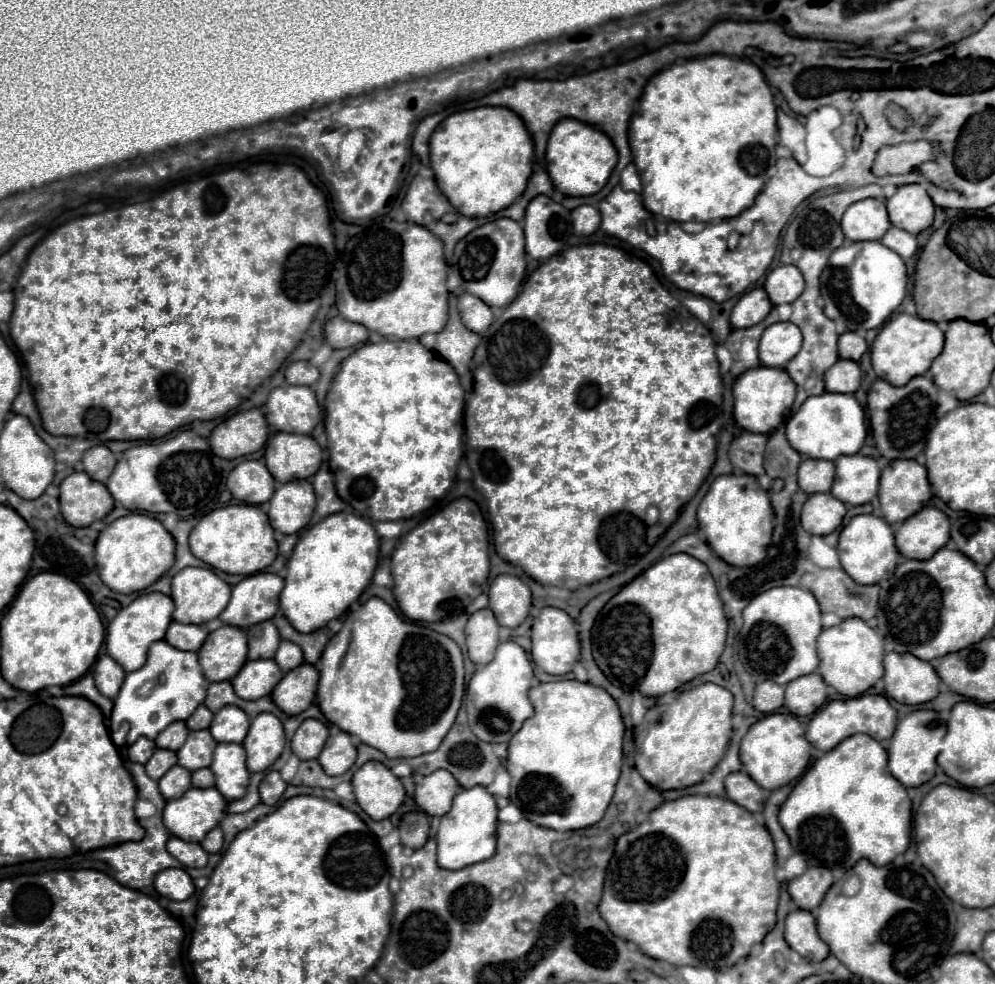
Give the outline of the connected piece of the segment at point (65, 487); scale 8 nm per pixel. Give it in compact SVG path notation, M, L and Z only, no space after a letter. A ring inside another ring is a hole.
M73 471L63 479L59 489L61 513L73 527L89 527L113 509L113 497L107 487L83 471Z

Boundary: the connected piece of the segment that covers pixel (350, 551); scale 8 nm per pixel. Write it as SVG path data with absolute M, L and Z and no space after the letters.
M353 513L329 515L327 519L303 531L301 539L293 549L293 555L287 563L285 587L279 595L283 615L297 631L317 631L325 627L331 619L339 619L349 609L349 605L361 595L361 591L371 583L371 577L377 567L377 559L379 559L379 537L371 521Z

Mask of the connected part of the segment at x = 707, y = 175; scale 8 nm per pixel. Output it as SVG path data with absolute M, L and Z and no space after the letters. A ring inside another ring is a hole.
M709 55L709 57L687 59L683 63L675 63L669 69L665 69L649 79L649 83L645 85L643 97L639 101L639 107L631 119L631 127L629 127L629 145L633 151L633 163L641 175L641 183L643 183L643 191L641 191L643 205L651 213L661 215L669 221L677 221L677 223L683 223L683 221L705 221L707 223L707 221L715 221L715 219L735 217L741 211L745 211L747 207L751 207L751 203L755 201L755 195L763 189L769 157L775 153L775 145L777 145L775 139L777 139L777 117L775 117L773 95L771 95L771 89L769 89L767 81L763 79L763 73L757 65L745 63L745 61L729 57L729 55Z

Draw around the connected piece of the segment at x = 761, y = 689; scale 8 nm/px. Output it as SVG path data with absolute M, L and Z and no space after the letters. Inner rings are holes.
M761 681L755 687L755 697L753 697L753 707L761 713L773 713L783 705L783 693L785 687L771 683L771 681Z

